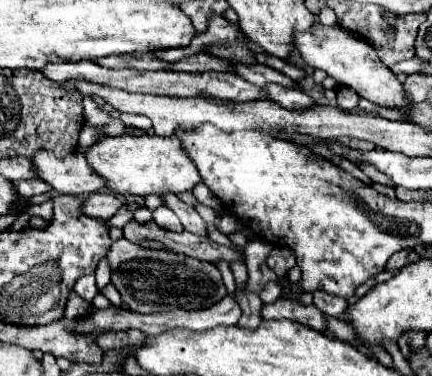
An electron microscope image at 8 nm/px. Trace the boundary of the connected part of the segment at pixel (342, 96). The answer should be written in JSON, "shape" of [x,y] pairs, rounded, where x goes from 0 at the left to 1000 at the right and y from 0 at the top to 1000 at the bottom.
{"shape":[[[803,229],[780,234],[780,282],[785,282],[789,293],[799,293],[799,298],[822,293],[822,287],[826,287],[826,261],[822,261],[822,255],[826,255],[826,250],[822,250],[813,234],[803,234]]]}

